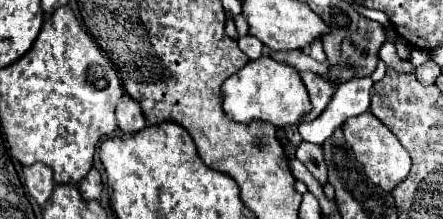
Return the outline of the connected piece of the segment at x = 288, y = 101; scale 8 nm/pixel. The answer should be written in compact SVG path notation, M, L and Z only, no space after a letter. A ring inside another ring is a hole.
M270 56L252 60L238 74L230 76L222 86L222 94L224 94L222 106L226 116L230 116L234 122L240 124L262 120L262 122L270 122L276 128L286 128L286 126L296 126L302 120L302 116L312 110L300 74L292 66L276 62Z

